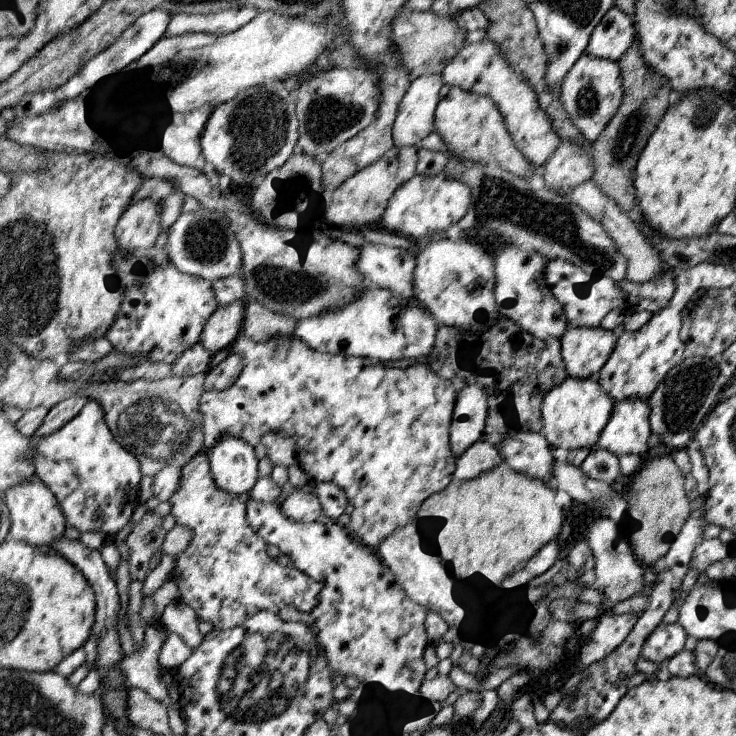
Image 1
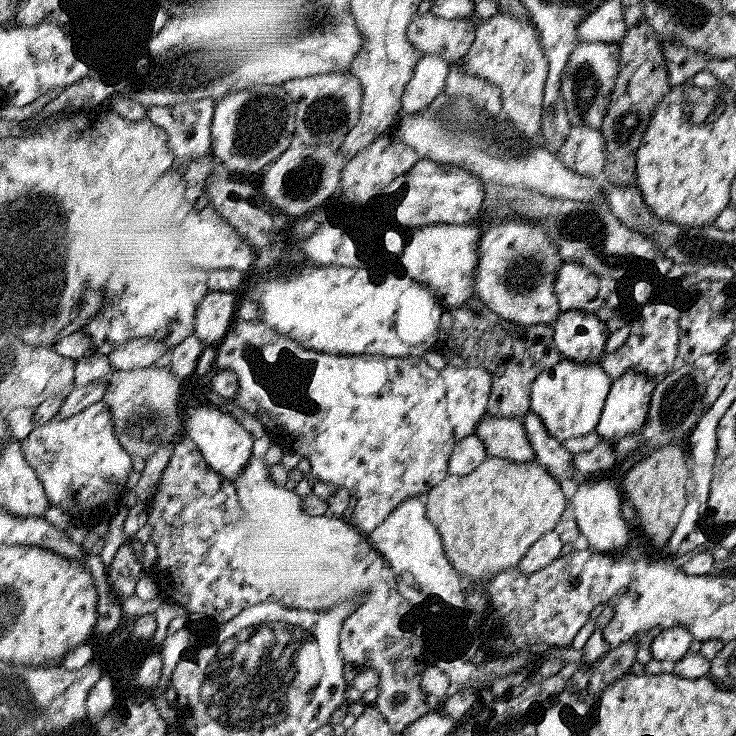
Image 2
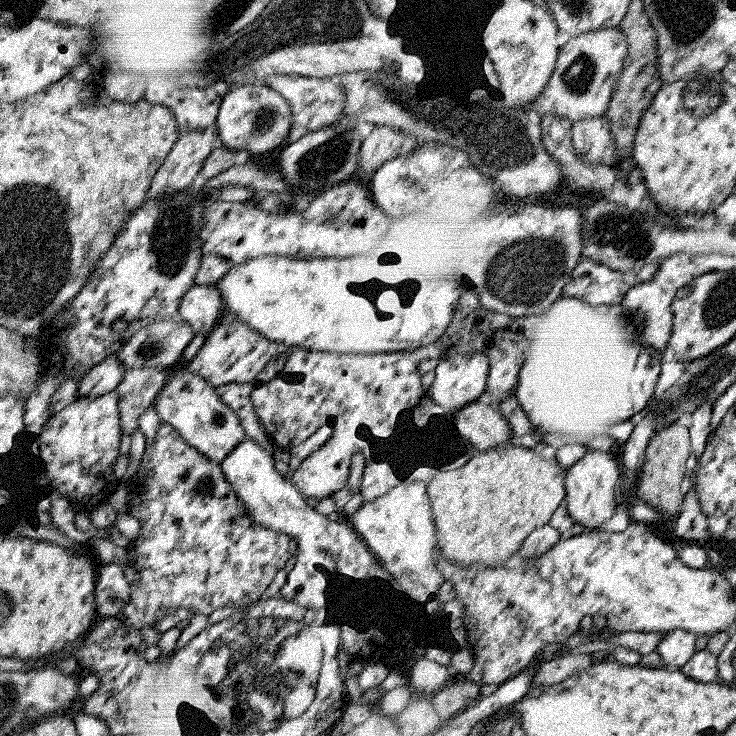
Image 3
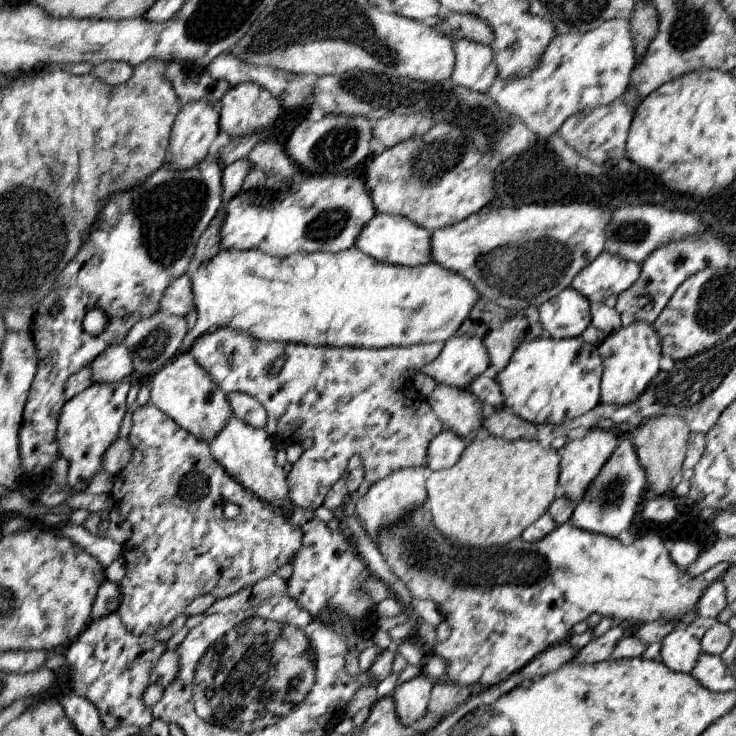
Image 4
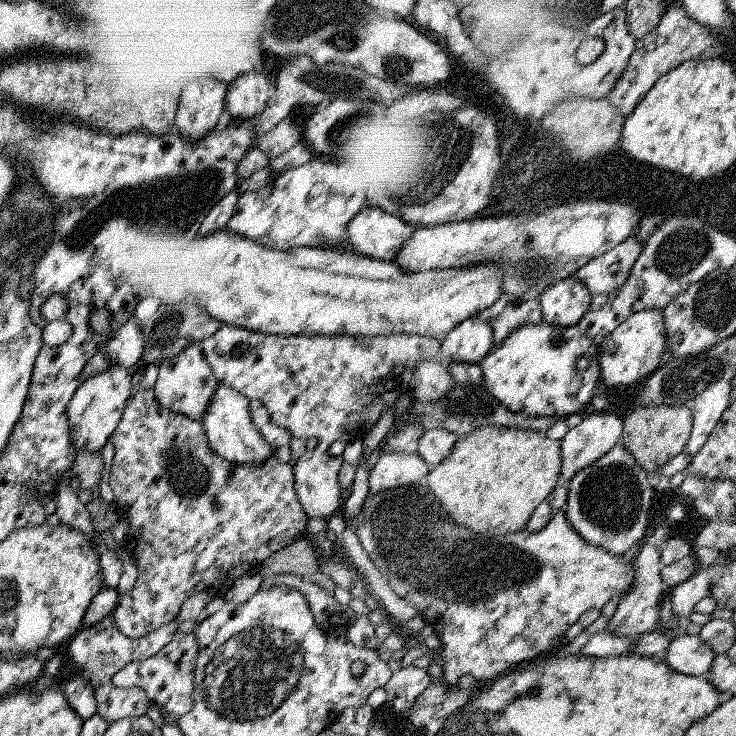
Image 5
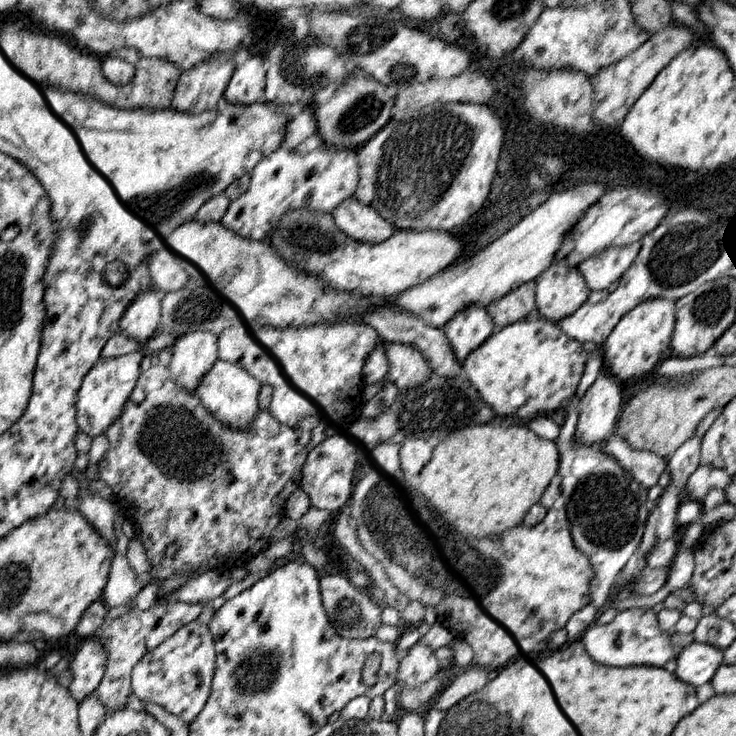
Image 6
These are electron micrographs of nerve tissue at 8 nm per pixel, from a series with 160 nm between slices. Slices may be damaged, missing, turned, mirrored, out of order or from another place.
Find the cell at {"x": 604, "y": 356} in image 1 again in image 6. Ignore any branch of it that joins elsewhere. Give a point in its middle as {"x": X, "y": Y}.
{"x": 561, "y": 291}

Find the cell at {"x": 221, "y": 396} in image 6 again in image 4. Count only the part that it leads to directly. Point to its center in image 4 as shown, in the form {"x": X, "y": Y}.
{"x": 246, "y": 454}

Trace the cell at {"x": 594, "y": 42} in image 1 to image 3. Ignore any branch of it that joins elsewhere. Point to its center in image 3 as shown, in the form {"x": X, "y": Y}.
{"x": 580, "y": 5}

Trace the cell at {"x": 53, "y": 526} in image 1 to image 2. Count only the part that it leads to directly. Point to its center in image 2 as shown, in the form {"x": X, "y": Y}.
{"x": 13, "y": 483}

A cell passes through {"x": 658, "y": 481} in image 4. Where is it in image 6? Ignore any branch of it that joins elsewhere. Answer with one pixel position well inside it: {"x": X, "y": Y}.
{"x": 660, "y": 420}

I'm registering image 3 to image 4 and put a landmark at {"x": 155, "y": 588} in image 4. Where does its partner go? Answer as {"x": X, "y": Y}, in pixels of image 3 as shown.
{"x": 155, "y": 588}

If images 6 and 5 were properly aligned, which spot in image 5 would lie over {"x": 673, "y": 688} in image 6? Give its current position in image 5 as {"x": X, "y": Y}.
{"x": 678, "y": 684}

